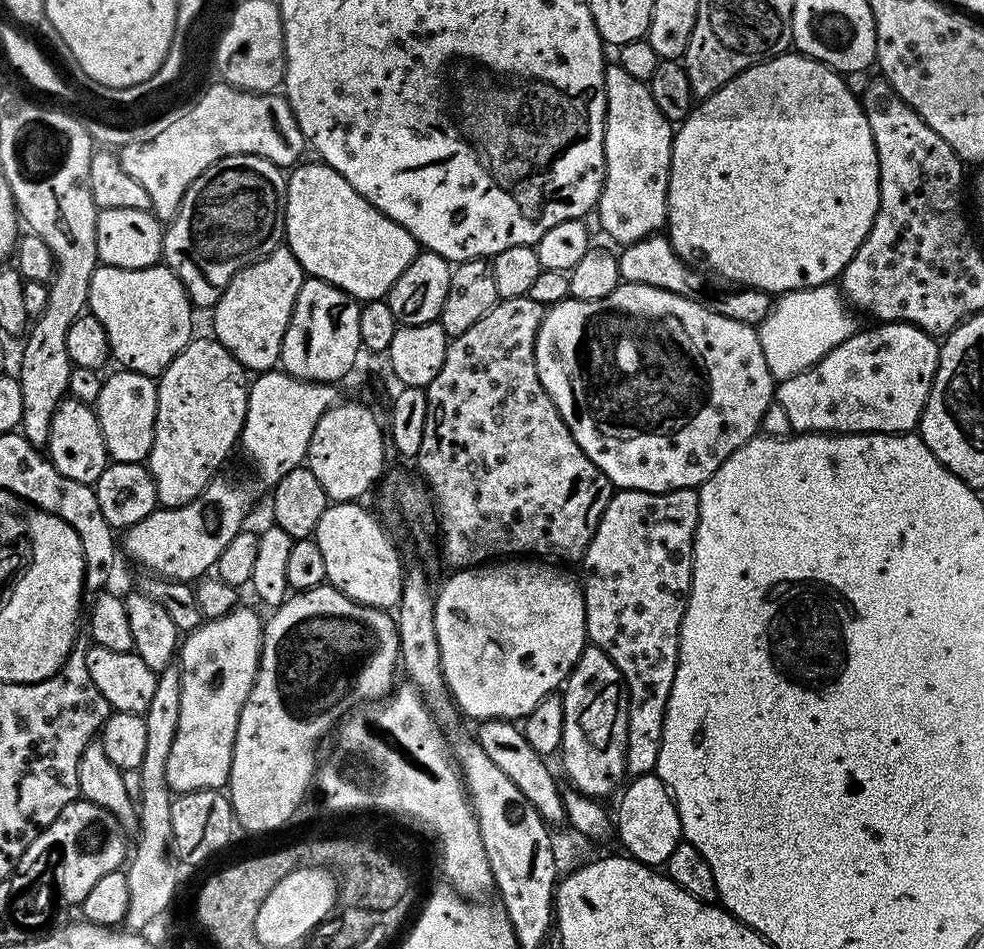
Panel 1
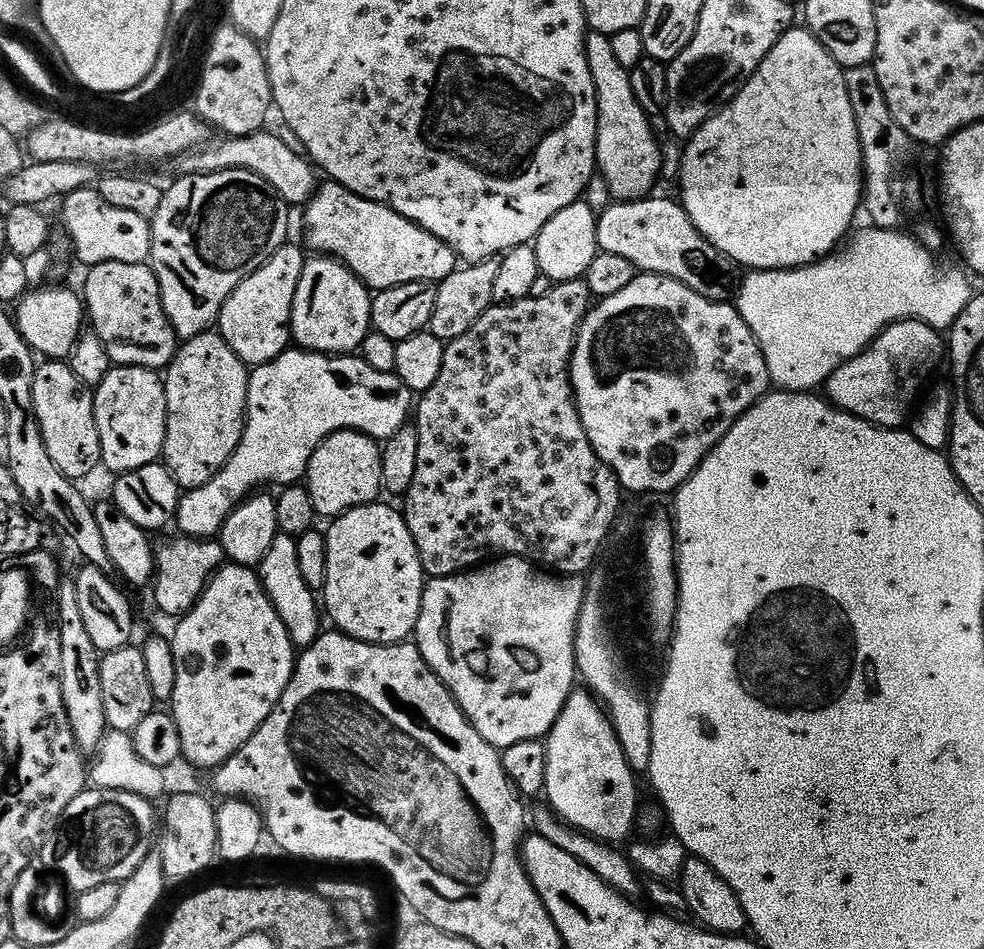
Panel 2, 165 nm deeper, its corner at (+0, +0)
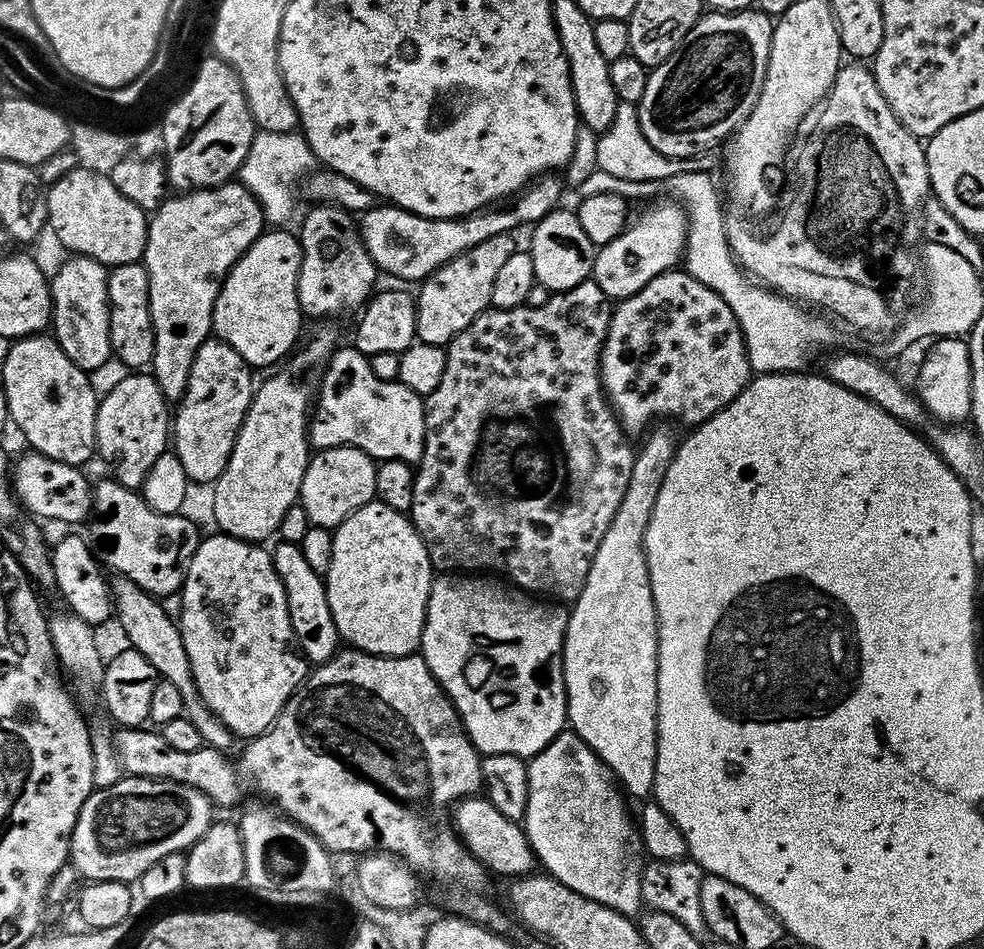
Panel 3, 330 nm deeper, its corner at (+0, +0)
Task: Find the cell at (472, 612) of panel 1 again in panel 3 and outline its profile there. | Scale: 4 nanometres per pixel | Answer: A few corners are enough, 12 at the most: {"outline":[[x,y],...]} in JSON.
{"outline":[[433,579],[419,651],[477,752],[566,728],[569,609]]}

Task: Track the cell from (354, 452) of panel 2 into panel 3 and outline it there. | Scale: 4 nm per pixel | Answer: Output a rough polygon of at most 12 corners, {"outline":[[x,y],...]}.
{"outline":[[321,448],[298,503],[309,525],[336,529],[376,500],[377,461]]}

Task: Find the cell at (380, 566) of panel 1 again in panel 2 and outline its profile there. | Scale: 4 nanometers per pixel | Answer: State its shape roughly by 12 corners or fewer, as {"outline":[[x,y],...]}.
{"outline":[[380,503],[326,528],[322,608],[347,636],[413,635],[426,577]]}

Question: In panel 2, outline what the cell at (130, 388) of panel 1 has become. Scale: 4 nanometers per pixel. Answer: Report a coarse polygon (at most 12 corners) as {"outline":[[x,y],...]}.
{"outline":[[109,367],[92,392],[100,463],[157,463],[159,371]]}

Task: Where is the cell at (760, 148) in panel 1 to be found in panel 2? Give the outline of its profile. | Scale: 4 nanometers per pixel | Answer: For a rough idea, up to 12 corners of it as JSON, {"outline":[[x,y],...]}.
{"outline":[[793,26],[680,157],[692,225],[748,270],[849,235],[840,63]]}

